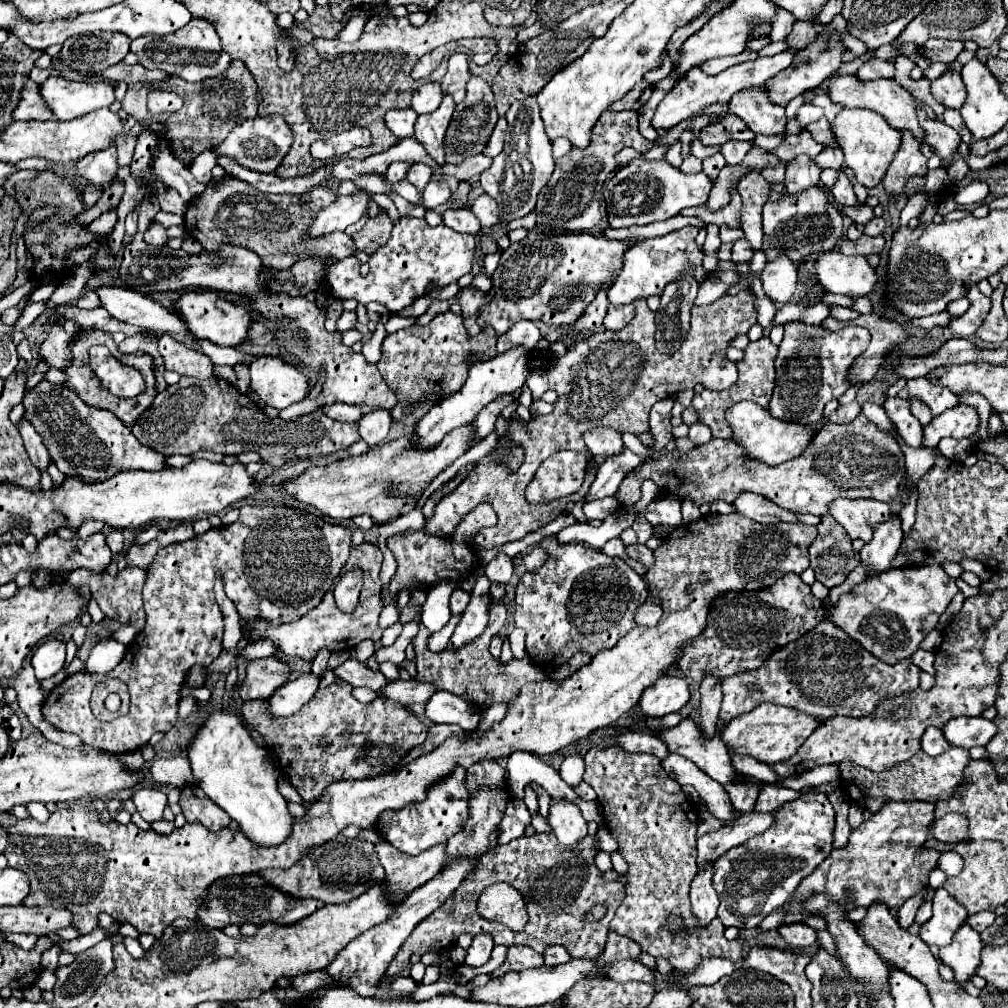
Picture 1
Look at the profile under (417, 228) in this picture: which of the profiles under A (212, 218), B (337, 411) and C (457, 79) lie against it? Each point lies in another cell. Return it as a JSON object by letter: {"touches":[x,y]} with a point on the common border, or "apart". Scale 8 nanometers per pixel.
{"A":{"touches":[343,258]},"B":"apart","C":"apart"}

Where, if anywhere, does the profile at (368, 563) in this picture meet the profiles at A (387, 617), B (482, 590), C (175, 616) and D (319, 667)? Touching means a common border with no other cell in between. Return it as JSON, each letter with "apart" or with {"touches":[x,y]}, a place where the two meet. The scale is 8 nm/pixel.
{"A":{"touches":[378,619]},"B":"apart","C":{"touches":[287,622]},"D":{"touches":[318,651]}}

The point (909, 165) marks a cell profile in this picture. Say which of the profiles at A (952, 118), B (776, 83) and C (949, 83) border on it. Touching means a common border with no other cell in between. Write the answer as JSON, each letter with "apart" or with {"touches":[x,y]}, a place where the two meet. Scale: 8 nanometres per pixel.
{"A":"apart","B":"apart","C":"apart"}

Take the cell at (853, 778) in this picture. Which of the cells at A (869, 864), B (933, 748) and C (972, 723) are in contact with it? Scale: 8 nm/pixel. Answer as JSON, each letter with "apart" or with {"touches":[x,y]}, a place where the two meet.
{"A":{"touches":[904,800]},"B":{"touches":[937,754]},"C":{"touches":[960,747]}}

